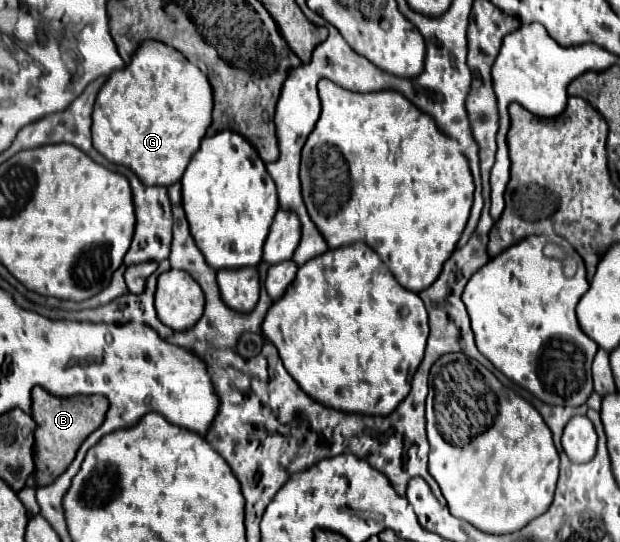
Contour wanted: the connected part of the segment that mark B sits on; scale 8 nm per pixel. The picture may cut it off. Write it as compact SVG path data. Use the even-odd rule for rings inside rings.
M42 387L32 389L32 417L38 423L36 443L34 443L34 461L36 461L36 479L38 485L54 483L64 469L74 461L82 441L96 431L108 411L110 403L104 395L74 395L74 397L54 397Z

